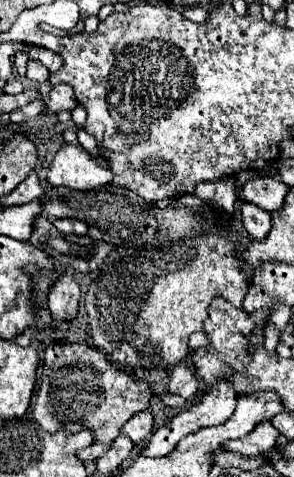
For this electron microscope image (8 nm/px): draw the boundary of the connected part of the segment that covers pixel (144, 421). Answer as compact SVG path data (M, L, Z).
M140 411L132 419L126 421L126 425L122 427L122 433L126 433L138 445L138 443L148 439L148 435L152 433L152 425L154 425L152 413L150 411Z

